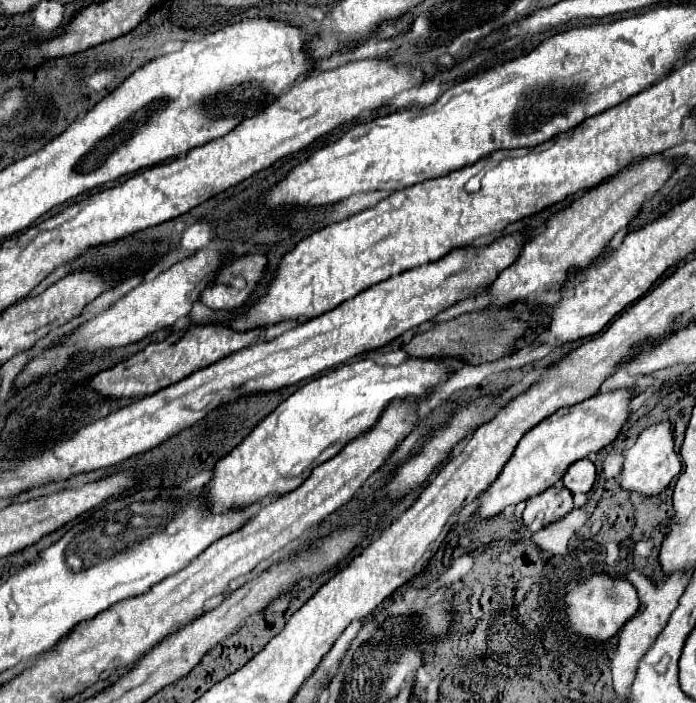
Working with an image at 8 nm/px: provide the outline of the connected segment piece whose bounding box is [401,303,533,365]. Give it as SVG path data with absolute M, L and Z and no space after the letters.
M517 303L509 307L493 307L485 311L473 311L459 315L451 321L439 321L431 329L417 333L409 343L403 343L403 351L411 357L441 357L441 355L463 355L467 363L481 365L505 355L511 355L515 343L521 339L525 331L533 329L533 325L517 315Z

